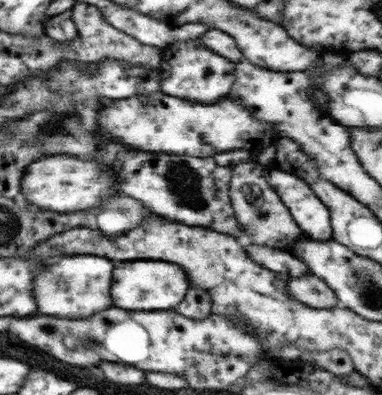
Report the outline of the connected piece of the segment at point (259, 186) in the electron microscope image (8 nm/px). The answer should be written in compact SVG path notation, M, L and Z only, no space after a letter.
M252 161L240 162L238 167L233 167L231 201L235 207L239 226L242 227L243 234L248 236L250 244L267 246L287 253L296 241L304 237L304 234L276 192L266 184L263 176L267 168Z

